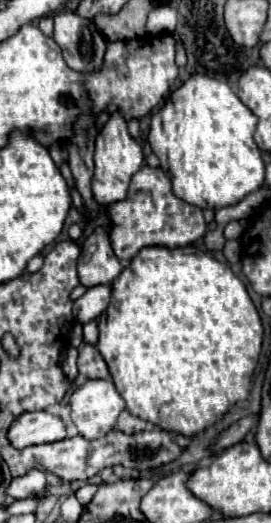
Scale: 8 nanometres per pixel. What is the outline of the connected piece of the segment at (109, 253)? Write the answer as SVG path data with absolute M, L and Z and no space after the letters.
M96 227L82 243L82 253L78 259L80 285L90 289L96 285L112 283L120 271L122 265L108 241L108 227Z

